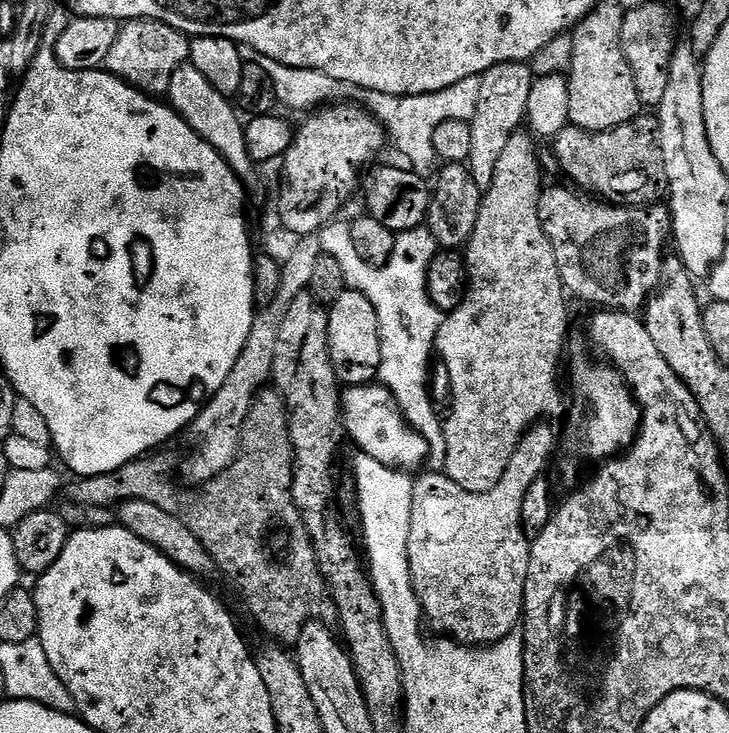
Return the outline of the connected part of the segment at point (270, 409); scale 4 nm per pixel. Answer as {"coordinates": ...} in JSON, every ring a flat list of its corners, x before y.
{"coordinates":[[275,390,261,391,252,402,252,409,240,429,240,449,232,464,220,476,199,485,198,490,192,486,184,489,176,488,174,481,168,477,168,464,162,457,152,454,147,458,130,461,113,472,73,479,73,484,66,488,66,496,75,504,88,507,115,509,124,500,141,500,154,502,154,506,166,510,166,514,174,514,182,526,188,527,190,534,202,542,202,546,212,556,212,563,220,572,244,595,248,603,248,612,260,623,262,631,273,641,284,646,295,645,301,630,320,612,324,600,326,604,326,585,316,564,316,555,308,531,303,522,296,524,292,532,292,557,288,564,271,564,264,553,264,535,268,532,268,508,293,507,292,502,292,439,288,437,288,414,284,399]]}

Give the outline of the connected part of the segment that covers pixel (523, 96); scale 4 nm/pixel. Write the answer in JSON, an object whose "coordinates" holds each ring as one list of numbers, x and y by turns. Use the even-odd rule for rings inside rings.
{"coordinates":[[525,61,498,63,480,77,477,109,474,118,469,121,470,158,466,161,466,167,481,190,492,184,494,167,499,155,527,117,530,90,534,80,531,65]]}

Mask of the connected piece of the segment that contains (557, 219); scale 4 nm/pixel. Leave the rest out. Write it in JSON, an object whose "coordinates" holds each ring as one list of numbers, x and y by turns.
{"coordinates":[[545,187,540,194,538,202,538,214,542,222,542,230,546,234,546,238,550,238,550,246,554,246,554,258,558,258,558,274,562,278,565,289,569,293,572,292,580,300,585,300,588,304,596,304,597,309,612,308,615,312,639,313,644,305,648,302,648,297,660,287,662,277,664,275,664,262,666,259,666,251,664,247,669,247,670,237,672,235,672,218,667,207,661,206,617,206,607,202,595,202,591,204,588,200,582,200,575,191,570,192,566,188,548,188]]}

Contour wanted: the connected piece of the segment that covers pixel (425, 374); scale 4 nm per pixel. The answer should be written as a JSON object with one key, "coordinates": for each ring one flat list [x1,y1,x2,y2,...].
{"coordinates":[[335,220,319,232,320,249,323,253,337,259,338,266,342,267,345,287,351,291,361,292,368,296,375,306,378,314,378,326,380,327,380,345,382,346,382,358,380,359,379,383,390,390,390,394,396,399,396,405,404,415,404,420,424,439,424,445,428,448,428,454,433,465,443,465,446,454,446,438,444,437,444,425,441,417,436,417,437,405,430,395,430,365,434,360,436,335,440,329,442,313,430,302,426,290,426,270,436,256,438,245,432,232,427,227,421,226,410,231,404,231,399,235,398,243,394,248,394,258,385,261,383,266,376,267,368,264,355,253,354,242,350,239,348,224,342,220]]}

